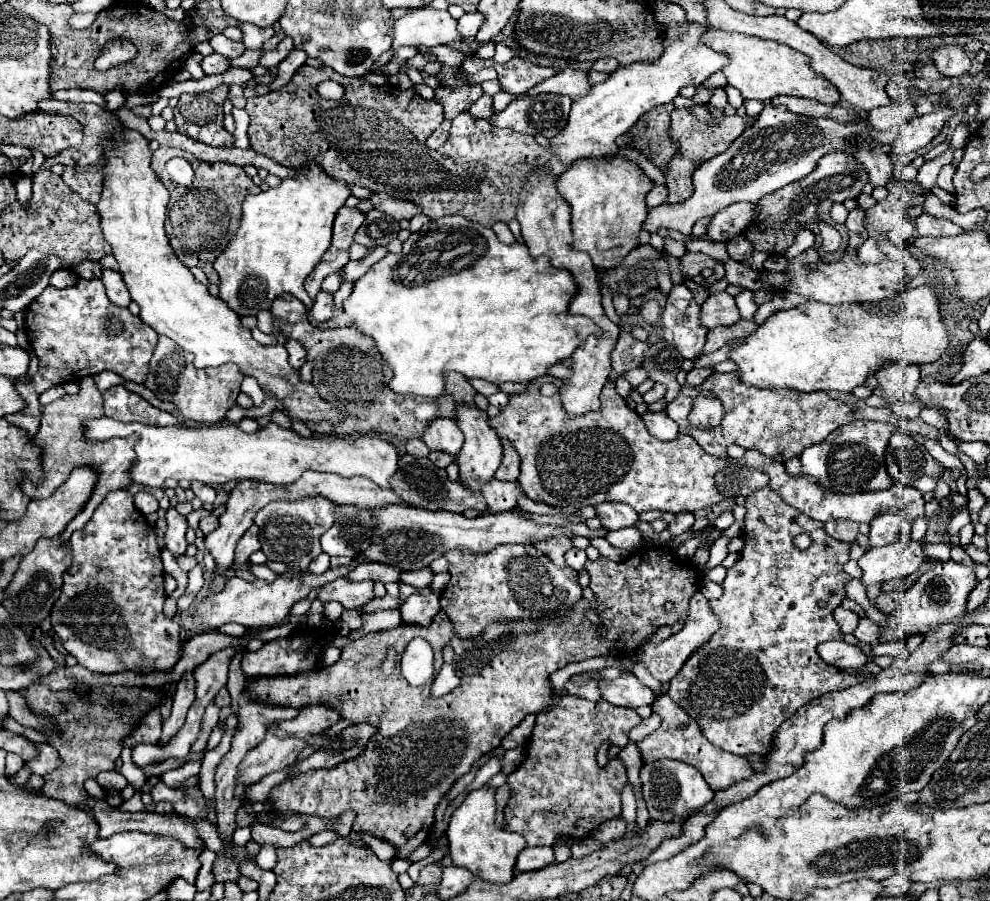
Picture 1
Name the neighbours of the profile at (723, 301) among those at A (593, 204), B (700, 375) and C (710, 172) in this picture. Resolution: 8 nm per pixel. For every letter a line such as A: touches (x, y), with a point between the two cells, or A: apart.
A: apart
B: apart
C: apart

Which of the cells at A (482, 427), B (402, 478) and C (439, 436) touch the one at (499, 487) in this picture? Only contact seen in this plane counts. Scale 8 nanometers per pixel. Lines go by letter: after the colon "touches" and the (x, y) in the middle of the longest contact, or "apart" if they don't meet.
A: touches (485, 482)
B: touches (485, 501)
C: apart

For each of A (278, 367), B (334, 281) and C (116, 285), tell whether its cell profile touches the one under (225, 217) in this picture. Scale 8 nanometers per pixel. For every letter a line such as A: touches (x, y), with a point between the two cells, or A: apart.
A: touches (159, 177)
B: apart
C: apart

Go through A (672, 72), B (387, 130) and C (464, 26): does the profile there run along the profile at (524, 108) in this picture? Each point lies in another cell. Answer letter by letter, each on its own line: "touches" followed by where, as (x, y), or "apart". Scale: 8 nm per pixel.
A: touches (565, 124)
B: touches (509, 129)
C: apart

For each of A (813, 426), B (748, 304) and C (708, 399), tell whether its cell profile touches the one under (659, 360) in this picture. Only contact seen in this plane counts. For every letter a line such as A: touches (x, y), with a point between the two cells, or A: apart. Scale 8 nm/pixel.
A: touches (675, 396)
B: apart
C: apart

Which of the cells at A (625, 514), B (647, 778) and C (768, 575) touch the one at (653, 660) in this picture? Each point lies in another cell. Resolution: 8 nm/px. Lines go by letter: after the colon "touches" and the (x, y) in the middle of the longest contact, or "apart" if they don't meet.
A: apart
B: apart
C: touches (703, 644)

